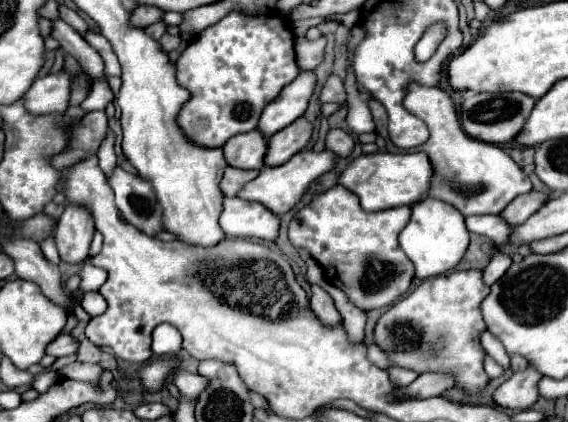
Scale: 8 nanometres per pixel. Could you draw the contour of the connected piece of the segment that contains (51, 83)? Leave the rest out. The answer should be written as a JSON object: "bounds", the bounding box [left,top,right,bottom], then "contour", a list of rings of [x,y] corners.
{"bounds":[24,72,70,116],"contour":[[[56,72],[36,78],[24,94],[24,106],[32,116],[64,114],[70,98],[70,74]]]}

